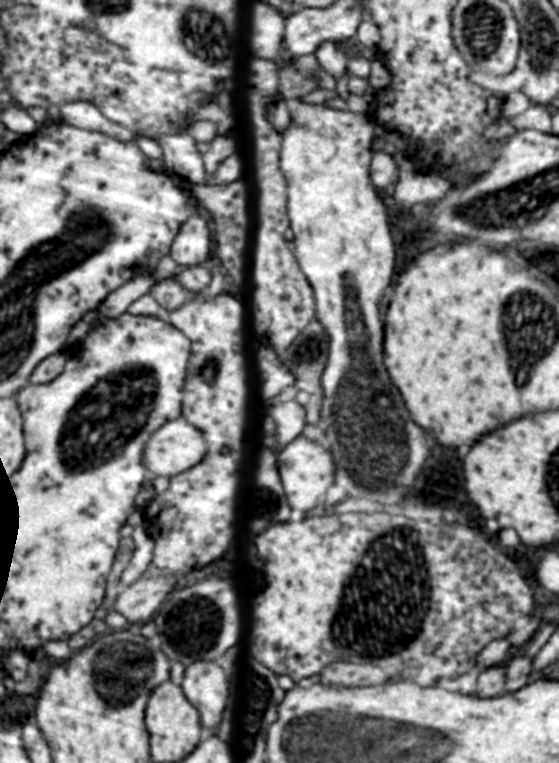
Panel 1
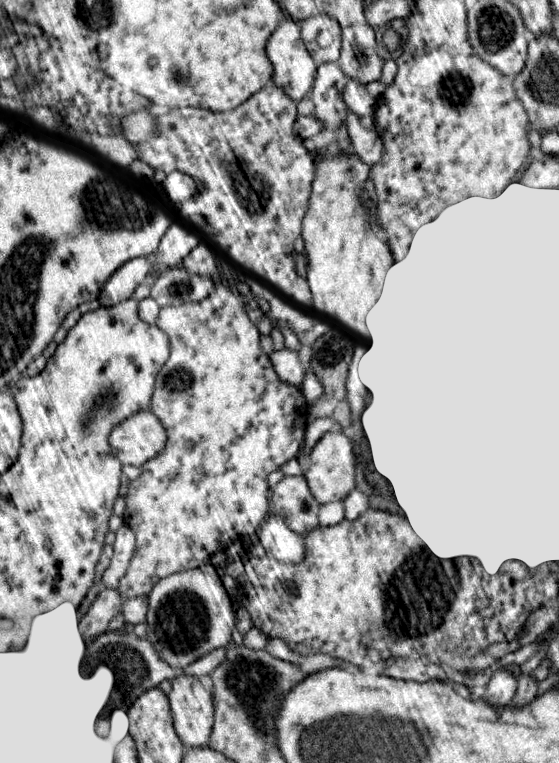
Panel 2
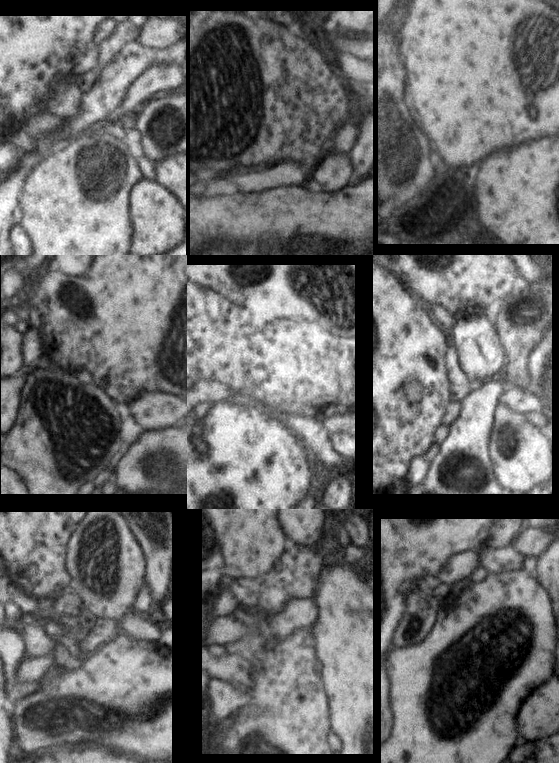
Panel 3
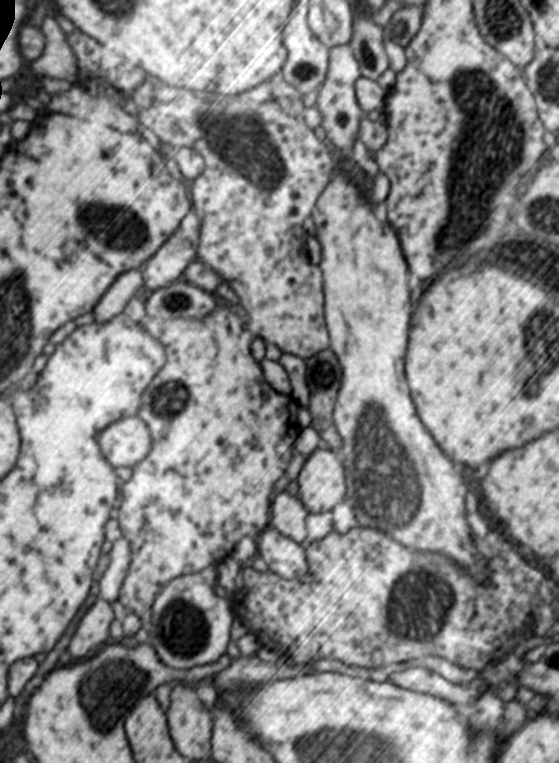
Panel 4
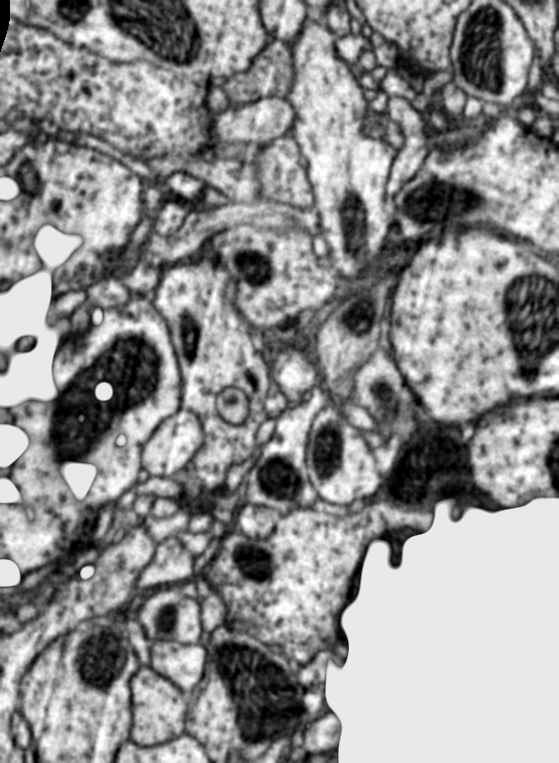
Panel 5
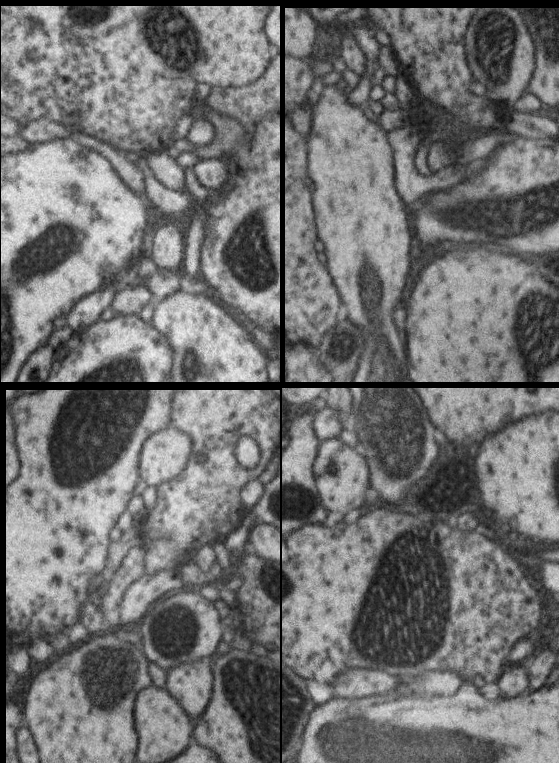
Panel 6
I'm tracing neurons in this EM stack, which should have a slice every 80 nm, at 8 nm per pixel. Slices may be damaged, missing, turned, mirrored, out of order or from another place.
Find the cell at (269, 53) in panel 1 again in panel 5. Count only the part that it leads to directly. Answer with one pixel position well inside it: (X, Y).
(280, 9)

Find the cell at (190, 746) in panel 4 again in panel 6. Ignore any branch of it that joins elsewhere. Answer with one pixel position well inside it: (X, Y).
(190, 684)

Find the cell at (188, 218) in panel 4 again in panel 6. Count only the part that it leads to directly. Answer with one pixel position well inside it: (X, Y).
(167, 252)

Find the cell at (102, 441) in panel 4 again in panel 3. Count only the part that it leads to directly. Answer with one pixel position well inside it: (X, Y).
(549, 707)

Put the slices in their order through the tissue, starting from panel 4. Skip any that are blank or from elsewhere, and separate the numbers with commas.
4, 2, 1, 6, 3, 5

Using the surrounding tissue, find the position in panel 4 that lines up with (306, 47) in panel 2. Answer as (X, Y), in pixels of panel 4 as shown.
(314, 34)

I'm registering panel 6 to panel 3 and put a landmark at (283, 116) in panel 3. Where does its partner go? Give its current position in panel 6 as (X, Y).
(468, 620)

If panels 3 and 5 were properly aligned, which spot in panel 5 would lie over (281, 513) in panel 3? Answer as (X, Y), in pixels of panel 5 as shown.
(265, 14)

